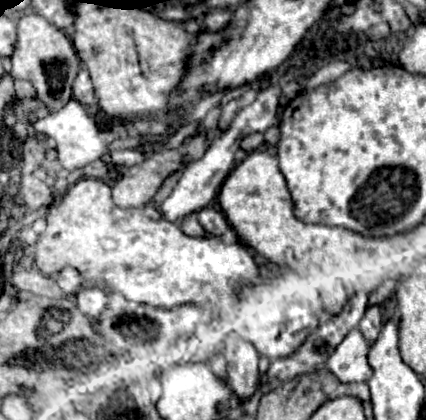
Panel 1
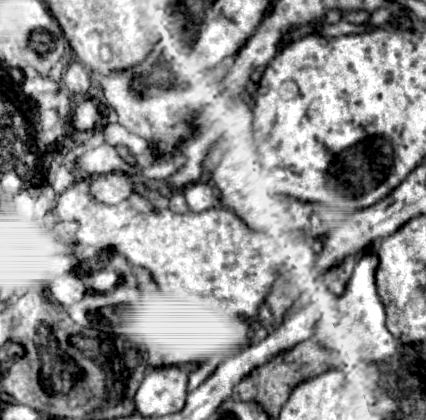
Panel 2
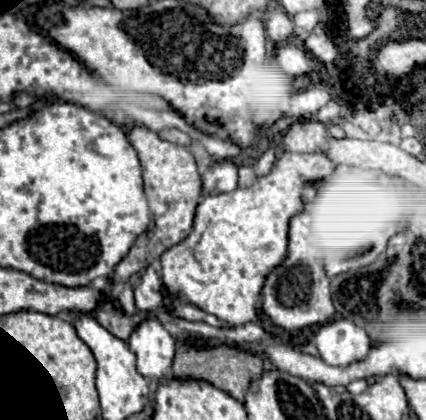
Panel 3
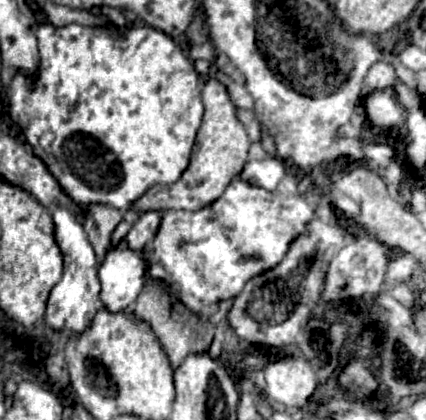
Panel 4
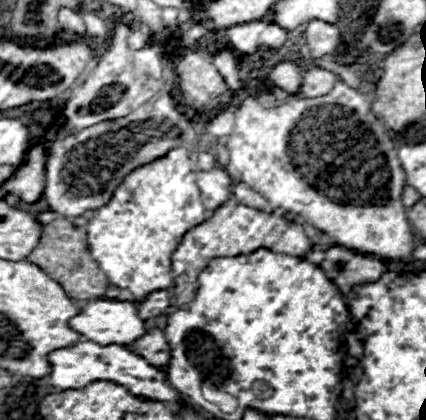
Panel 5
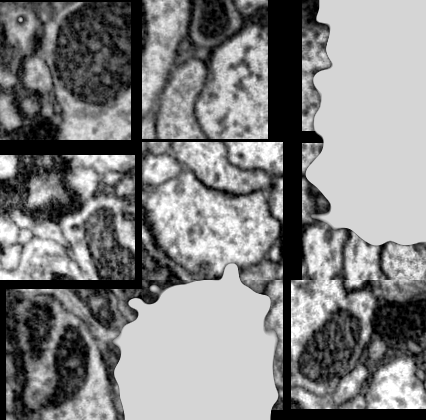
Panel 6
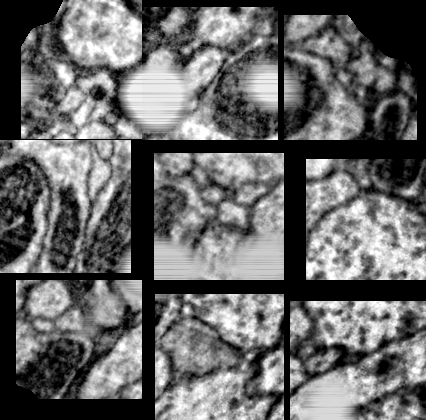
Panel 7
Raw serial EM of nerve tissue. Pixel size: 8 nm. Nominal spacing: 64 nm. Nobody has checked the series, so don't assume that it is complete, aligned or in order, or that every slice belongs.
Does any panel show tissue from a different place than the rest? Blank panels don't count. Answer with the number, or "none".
none

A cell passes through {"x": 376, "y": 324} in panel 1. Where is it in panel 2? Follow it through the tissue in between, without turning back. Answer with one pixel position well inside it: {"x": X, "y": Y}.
{"x": 339, "y": 276}

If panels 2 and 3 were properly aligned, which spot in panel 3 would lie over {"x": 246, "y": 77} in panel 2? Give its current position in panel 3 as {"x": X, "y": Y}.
{"x": 124, "y": 114}

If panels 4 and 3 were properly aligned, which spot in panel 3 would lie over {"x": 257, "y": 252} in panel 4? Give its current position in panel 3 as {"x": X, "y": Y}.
{"x": 254, "y": 249}

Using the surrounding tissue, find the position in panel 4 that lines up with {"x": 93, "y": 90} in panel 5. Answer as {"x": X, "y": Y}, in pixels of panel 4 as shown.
{"x": 349, "y": 302}

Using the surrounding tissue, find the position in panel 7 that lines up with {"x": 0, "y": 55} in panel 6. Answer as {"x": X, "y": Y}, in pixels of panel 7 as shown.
{"x": 196, "y": 19}

